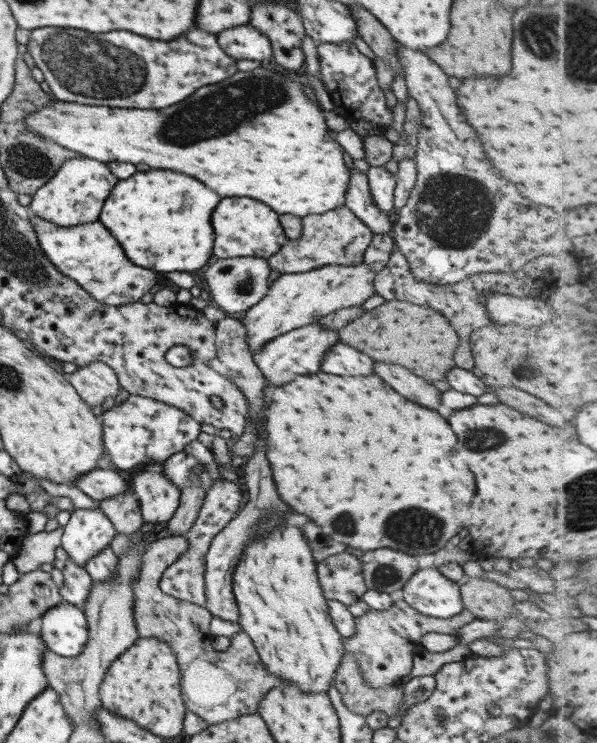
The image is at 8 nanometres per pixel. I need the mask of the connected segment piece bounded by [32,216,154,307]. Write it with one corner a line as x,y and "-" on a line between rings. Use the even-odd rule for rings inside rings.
37,216
32,220
46,258
98,302
115,307
132,304
140,301
154,286
154,272
132,264
114,236
100,222
62,227

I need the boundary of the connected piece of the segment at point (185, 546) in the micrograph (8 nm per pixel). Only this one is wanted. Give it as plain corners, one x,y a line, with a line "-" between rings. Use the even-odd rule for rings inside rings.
185,536
176,538
164,538
153,541
145,548
142,555
142,564
138,578
133,584
134,591
134,618
137,624
138,636
156,637
169,644
178,657
181,672
181,695
188,710
203,718
209,726
218,724
224,720
232,720
244,714
256,713
258,705
264,695
276,688
281,683
281,678
269,673
262,662
253,640
244,631
232,636
230,646
222,652
213,647
215,636
211,633
210,623
213,619
210,611
198,604
190,604
184,600
178,600
174,596
168,596
160,588
162,575
167,567
172,566
189,549
189,542

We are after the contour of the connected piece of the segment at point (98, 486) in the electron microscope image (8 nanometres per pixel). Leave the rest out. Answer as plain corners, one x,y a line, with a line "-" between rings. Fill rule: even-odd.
112,466
96,468
86,476
80,476
76,480
76,487
95,502
132,490
132,486
130,487
130,484

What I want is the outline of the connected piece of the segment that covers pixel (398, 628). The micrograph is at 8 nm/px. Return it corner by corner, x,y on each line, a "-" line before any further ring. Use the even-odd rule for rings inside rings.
396,600
388,610
369,609
362,616
356,617
356,632
350,638
343,638
345,653
355,657
361,678
371,688
390,687
413,669
416,646
420,638
428,632
455,634
455,630
472,622
474,616
464,609
450,618
439,619
426,616
410,607
404,600

